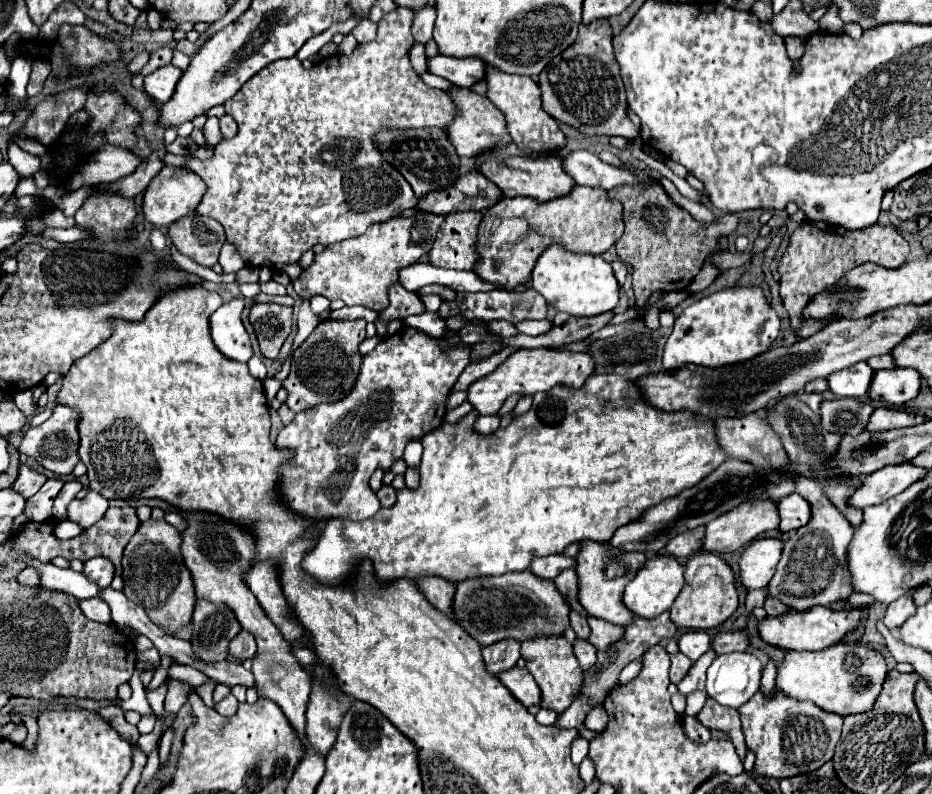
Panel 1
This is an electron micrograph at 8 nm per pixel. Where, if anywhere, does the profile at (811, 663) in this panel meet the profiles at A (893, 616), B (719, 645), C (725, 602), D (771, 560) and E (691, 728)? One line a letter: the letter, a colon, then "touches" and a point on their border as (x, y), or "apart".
A: apart
B: apart
C: apart
D: apart
E: apart

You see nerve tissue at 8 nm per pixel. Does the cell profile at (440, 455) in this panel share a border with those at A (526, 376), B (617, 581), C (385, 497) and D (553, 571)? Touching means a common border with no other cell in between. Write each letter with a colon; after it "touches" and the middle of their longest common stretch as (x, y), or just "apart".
A: touches (565, 385)
B: touches (594, 540)
C: touches (393, 503)
D: touches (543, 556)

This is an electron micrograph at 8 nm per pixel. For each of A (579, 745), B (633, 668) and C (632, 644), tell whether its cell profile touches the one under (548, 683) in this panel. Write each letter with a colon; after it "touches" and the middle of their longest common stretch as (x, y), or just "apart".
A: apart
B: apart
C: touches (576, 696)

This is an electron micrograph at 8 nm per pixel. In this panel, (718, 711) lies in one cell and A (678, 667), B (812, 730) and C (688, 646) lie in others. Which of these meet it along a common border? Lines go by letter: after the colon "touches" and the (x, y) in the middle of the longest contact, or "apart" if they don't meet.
A: apart
B: touches (741, 729)
C: apart

